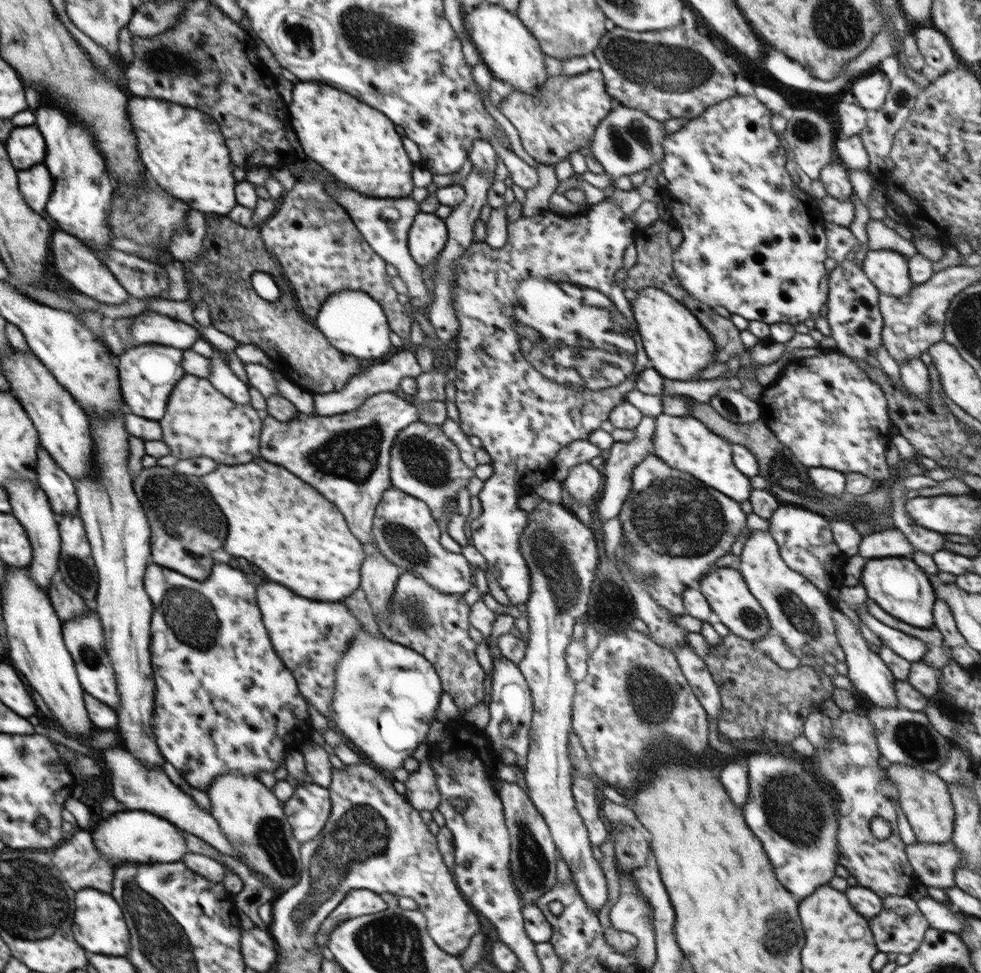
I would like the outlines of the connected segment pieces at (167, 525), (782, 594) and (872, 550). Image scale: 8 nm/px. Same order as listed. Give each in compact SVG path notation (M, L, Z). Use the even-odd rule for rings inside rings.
M159 465L152 468L144 468L140 472L140 476L133 480L133 491L140 499L140 504L144 509L148 522L151 528L151 558L152 562L159 564L160 566L170 568L191 578L198 582L204 582L208 576L210 576L210 570L212 570L212 556L208 552L190 552L188 548L184 548L184 538L182 538L182 532L186 532L184 536L192 536L190 532L198 532L196 536L200 536L202 532L206 532L208 536L214 538L214 550L220 550L224 546L224 540L226 540L226 532L228 532L228 524L226 524L226 518L224 514L220 512L220 508L212 502L212 496L210 496L209 490L206 490L204 484L198 480L198 477L193 475L184 475L174 472L176 468L162 468ZM192 524L198 526L198 530L192 528Z
M749 530L739 554L737 570L747 582L749 591L764 607L772 630L776 630L789 648L801 648L817 656L830 654L839 645L832 618L829 594L816 588L806 577L792 570L780 557L778 544L769 531Z
M896 527L871 532L864 536L859 545L858 556L862 558L890 558L912 556L912 546Z

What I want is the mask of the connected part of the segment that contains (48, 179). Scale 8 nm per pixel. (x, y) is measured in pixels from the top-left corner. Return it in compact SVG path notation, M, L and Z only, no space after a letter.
M43 162L38 163L26 170L18 170L17 177L25 202L32 210L44 214L53 192L53 178L48 167Z

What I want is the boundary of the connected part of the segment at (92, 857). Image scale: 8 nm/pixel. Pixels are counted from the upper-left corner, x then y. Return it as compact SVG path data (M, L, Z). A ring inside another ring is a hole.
M80 828L72 839L56 846L52 862L75 892L94 888L112 893L113 865L96 850L90 831Z

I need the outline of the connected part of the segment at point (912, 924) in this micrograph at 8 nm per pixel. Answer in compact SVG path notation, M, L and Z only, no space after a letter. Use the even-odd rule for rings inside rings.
M904 896L884 898L882 912L870 919L870 928L880 952L911 956L931 927L917 902Z

